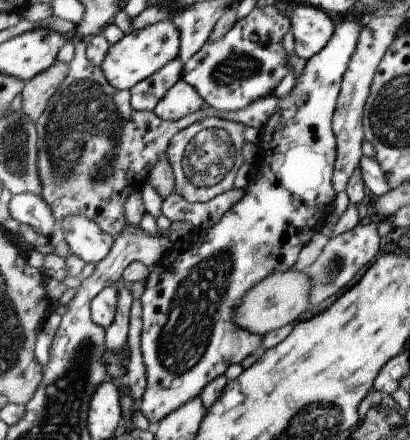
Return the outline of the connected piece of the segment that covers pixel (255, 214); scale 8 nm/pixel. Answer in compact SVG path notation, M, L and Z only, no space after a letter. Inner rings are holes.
M357 17L351 19L345 19L338 21L333 38L329 40L329 44L325 47L325 50L321 50L319 54L313 56L303 68L303 71L296 79L296 86L293 88L293 92L285 98L278 98L279 110L271 116L271 120L267 122L264 129L261 130L261 145L257 151L257 158L251 168L252 175L250 176L249 186L244 189L243 198L233 204L233 208L229 208L225 212L223 218L217 222L210 229L197 229L194 228L193 232L186 234L183 238L174 241L171 250L159 260L148 278L146 284L146 291L140 298L143 307L143 334L141 340L142 353L146 364L147 372L147 388L143 398L141 400L140 411L148 419L151 424L159 424L164 418L167 418L169 414L174 413L175 410L179 410L181 406L185 406L187 402L191 402L191 399L199 398L203 390L207 388L214 380L222 377L226 374L230 366L234 364L240 364L251 356L263 346L263 334L253 334L249 330L243 330L243 327L239 326L235 322L235 316L239 314L239 306L243 304L243 298L247 296L259 284L266 278L269 278L271 274L283 274L287 271L293 271L293 265L297 262L301 250L305 248L305 244L311 242L311 238L317 234L323 227L325 219L330 213L330 207L335 200L336 190L334 187L334 172L335 165L338 160L338 138L334 132L334 116L337 109L337 104L343 84L343 76L349 68L351 58L355 54L355 50L358 49L361 33L363 32L365 25Z

